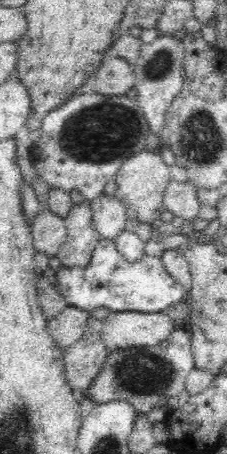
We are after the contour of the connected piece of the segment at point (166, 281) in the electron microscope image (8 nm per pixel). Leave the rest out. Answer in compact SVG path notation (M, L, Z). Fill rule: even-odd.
M100 239L95 246L90 264L84 268L67 268L61 266L56 272L56 287L60 295L69 305L77 307L88 312L99 307L108 308L113 312L166 312L167 309L181 301L186 301L186 292L173 277L164 270L162 261L159 257L147 256L141 258L139 262L130 264L117 250L116 241Z

